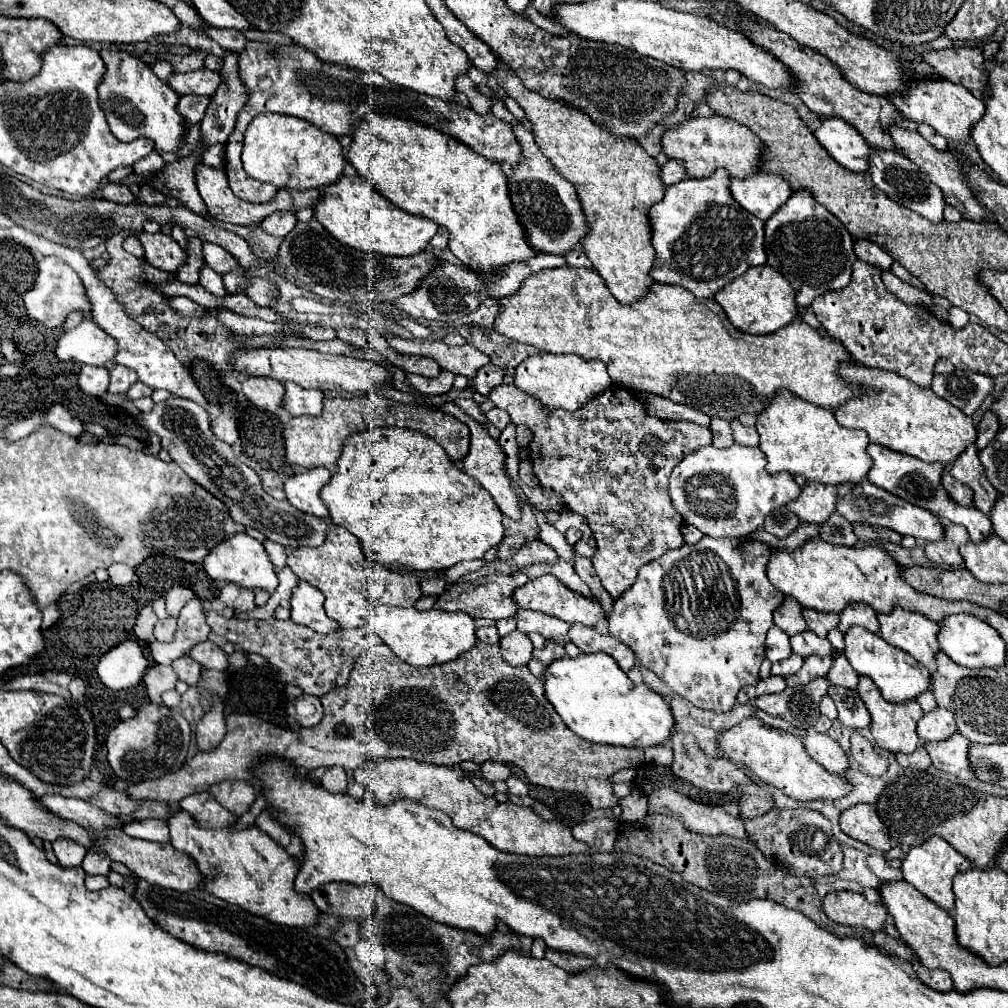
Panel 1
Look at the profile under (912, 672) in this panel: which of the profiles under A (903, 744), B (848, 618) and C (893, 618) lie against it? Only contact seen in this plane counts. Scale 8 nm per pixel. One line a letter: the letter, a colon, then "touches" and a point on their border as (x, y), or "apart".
A: touches (881, 691)
B: touches (863, 628)
C: touches (905, 652)

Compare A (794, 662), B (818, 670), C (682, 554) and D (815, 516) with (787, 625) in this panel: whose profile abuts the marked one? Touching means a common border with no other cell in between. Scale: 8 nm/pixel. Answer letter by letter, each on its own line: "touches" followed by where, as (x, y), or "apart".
A: apart
B: apart
C: touches (777, 610)
D: apart

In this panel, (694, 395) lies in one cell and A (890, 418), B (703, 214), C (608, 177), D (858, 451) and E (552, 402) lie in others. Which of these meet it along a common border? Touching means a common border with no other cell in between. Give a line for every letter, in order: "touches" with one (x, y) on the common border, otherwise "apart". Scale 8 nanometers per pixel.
A: touches (850, 381)
B: touches (685, 288)
C: touches (616, 296)
D: touches (795, 396)
E: touches (582, 358)

